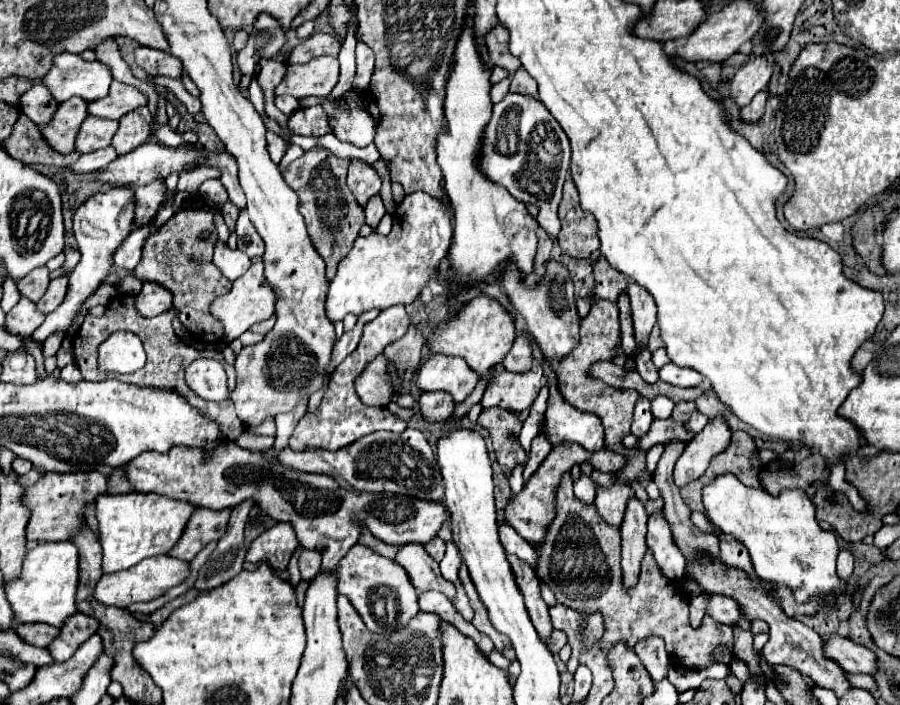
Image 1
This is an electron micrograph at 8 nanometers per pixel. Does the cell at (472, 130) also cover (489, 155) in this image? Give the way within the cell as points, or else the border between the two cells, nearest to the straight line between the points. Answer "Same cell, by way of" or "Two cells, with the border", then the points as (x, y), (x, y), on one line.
Two cells, with the border (493, 104), (492, 118), (488, 121), (483, 132), (481, 149), (479, 150), (479, 168), (492, 183), (505, 187), (514, 199), (526, 204)

